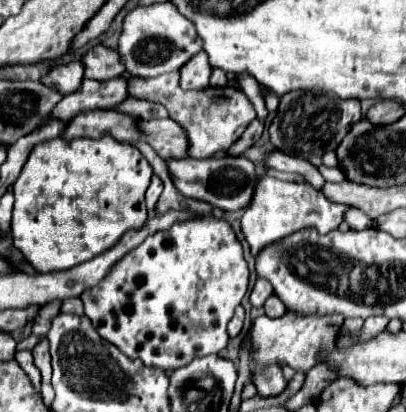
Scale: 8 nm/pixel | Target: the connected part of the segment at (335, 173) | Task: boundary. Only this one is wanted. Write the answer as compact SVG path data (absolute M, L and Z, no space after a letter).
M320 165L318 167L318 171L322 173L322 177L326 179L326 181L330 181L330 183L338 183L338 181L344 181L344 173L342 173L342 169L338 167L338 169L330 169L330 167L326 167L326 165Z

